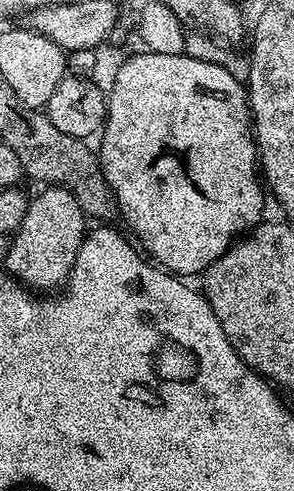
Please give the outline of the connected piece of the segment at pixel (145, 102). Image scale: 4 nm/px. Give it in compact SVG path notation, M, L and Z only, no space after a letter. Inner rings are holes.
M146 49L141 53L142 55L131 56L114 73L113 88L108 88L105 125L99 135L101 171L105 174L107 185L113 191L113 200L117 203L120 218L125 218L126 225L133 230L132 238L139 244L140 250L154 264L160 265L164 270L178 277L200 276L227 248L233 246L238 237L244 236L262 222L264 216L261 215L265 211L261 202L264 201L266 192L263 190L263 179L259 174L259 154L257 141L253 137L253 117L249 114L247 87L242 80L240 83L228 71L229 67L224 63L197 60L186 53L172 56Z

